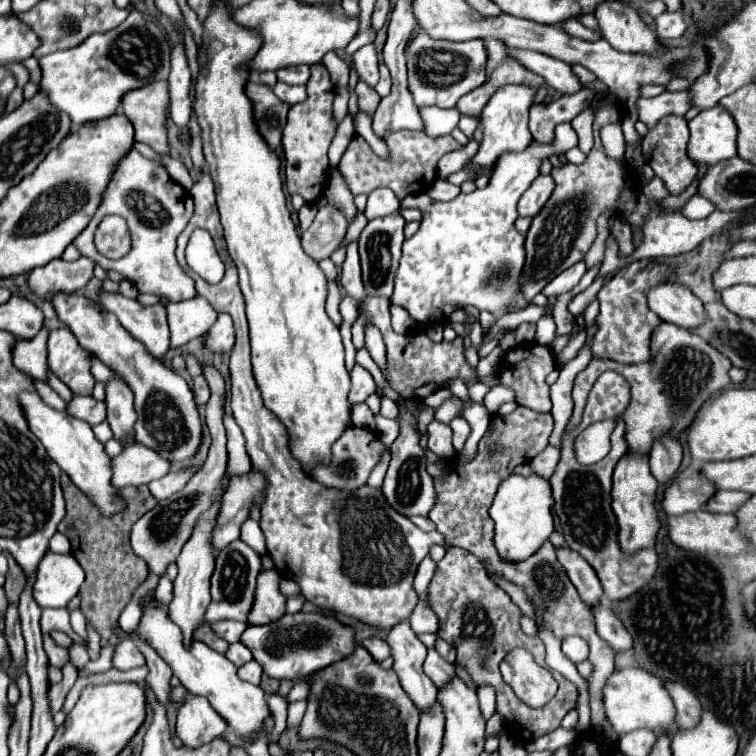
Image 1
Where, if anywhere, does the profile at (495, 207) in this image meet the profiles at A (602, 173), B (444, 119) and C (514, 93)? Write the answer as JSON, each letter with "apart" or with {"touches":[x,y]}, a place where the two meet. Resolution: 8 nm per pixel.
{"A":{"touches":[522,270]},"B":"apart","C":{"touches":[508,152]}}

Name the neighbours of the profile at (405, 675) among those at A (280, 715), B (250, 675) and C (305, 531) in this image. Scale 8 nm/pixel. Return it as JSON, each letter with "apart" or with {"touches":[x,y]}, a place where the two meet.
{"A":"apart","B":"apart","C":{"touches":[397,622]}}

